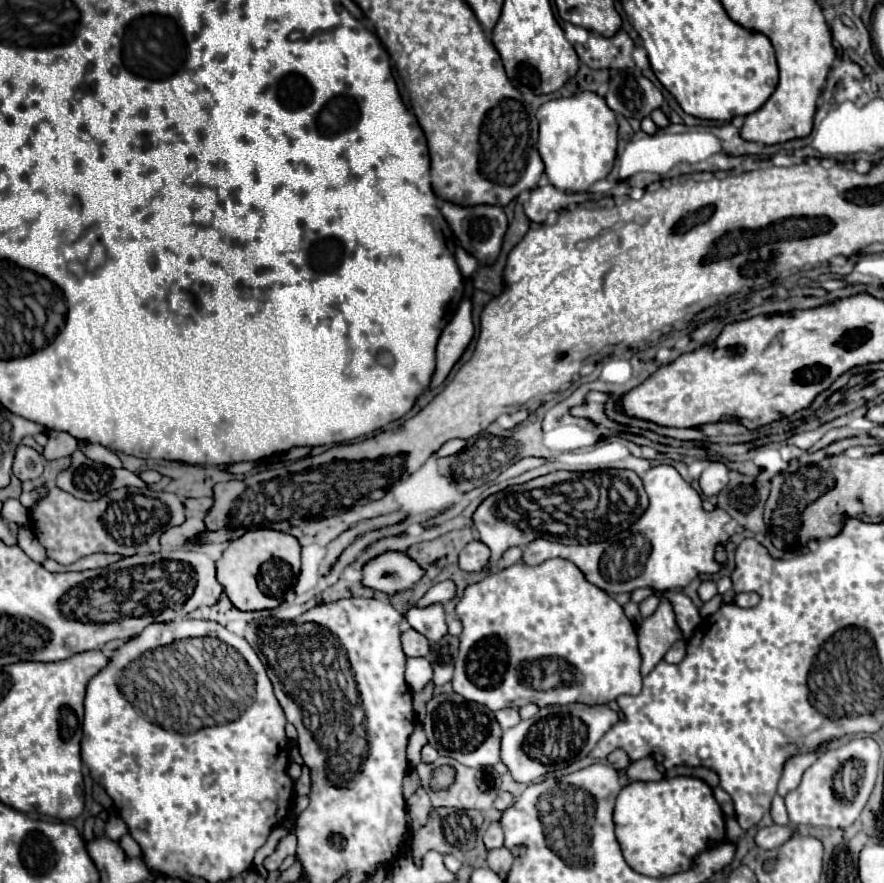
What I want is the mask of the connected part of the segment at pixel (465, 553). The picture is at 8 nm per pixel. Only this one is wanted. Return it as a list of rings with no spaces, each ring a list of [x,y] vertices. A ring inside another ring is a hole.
[[[472,541],[460,553],[460,569],[482,571],[488,565],[488,559],[490,559],[490,549],[482,541]]]

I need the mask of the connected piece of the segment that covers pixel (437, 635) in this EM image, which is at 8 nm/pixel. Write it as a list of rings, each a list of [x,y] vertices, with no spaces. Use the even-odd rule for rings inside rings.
[[[430,605],[426,609],[410,607],[406,619],[412,629],[422,633],[428,641],[438,641],[446,635],[446,613],[442,605]]]

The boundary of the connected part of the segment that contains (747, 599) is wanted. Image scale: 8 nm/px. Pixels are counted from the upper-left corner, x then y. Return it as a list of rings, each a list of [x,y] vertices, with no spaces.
[[[732,593],[732,601],[738,607],[754,607],[758,605],[760,597],[756,593]]]

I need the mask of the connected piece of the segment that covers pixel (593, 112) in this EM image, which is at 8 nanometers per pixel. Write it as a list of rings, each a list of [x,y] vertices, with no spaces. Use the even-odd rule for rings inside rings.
[[[582,91],[572,97],[550,99],[538,109],[536,117],[540,121],[538,151],[554,187],[584,193],[592,183],[610,173],[618,147],[618,123],[616,113],[606,105],[604,97],[594,91]]]

